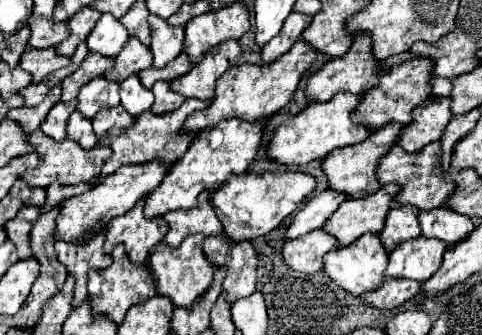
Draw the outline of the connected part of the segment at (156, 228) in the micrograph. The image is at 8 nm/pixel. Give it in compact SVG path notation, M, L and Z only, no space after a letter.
M145 199L137 201L137 205L129 209L129 213L115 217L107 225L103 253L111 253L113 247L121 243L135 265L145 263L149 249L163 241L165 233L169 231L169 225L165 223L163 217L145 219L143 205L145 205Z

